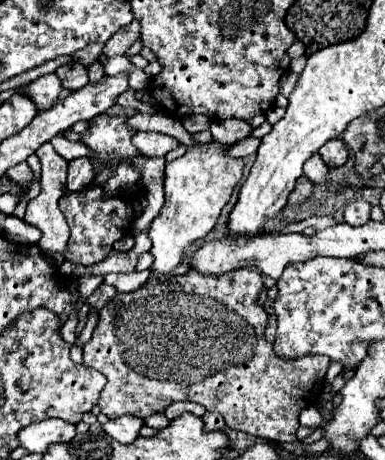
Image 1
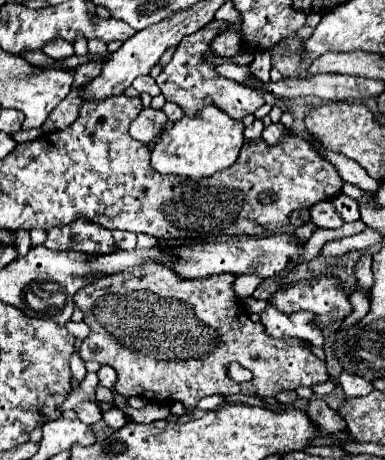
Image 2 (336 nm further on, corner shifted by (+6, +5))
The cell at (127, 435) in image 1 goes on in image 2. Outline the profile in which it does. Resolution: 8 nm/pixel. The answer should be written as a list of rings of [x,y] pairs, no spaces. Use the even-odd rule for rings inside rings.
[[[84,401],[84,403],[78,403],[74,407],[76,411],[76,417],[86,423],[86,425],[96,425],[102,421],[102,415],[100,415],[100,407],[96,407],[92,401]]]

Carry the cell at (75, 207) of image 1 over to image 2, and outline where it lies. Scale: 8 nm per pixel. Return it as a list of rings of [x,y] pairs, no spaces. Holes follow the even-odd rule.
[[[74,221],[72,225],[62,229],[50,229],[44,245],[48,245],[48,249],[54,251],[80,251],[92,255],[106,255],[116,251],[112,231],[90,221]]]

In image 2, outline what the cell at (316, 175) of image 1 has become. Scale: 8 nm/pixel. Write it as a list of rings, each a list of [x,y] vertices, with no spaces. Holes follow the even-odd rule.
[[[272,123],[272,125],[264,127],[264,131],[262,131],[262,139],[264,139],[268,145],[276,145],[284,135],[288,135],[288,131],[286,131],[280,123]]]

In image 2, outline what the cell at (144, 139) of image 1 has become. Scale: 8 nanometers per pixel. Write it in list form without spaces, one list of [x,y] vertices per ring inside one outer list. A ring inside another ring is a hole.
[[[152,107],[150,109],[142,109],[140,115],[130,123],[130,135],[136,141],[150,143],[166,121],[168,121],[168,117],[162,111],[156,111]]]

